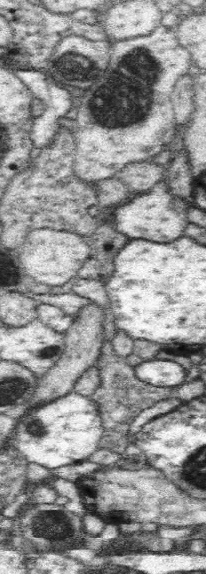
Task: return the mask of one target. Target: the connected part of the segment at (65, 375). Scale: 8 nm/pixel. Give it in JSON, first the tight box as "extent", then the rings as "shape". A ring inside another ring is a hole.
{"extent":[29,303,105,404],"shape":[[[89,303],[79,309],[77,316],[71,319],[69,329],[64,331],[64,353],[63,357],[56,361],[42,378],[38,380],[37,387],[33,390],[33,396],[29,399],[30,404],[51,401],[52,398],[61,397],[73,390],[73,383],[79,379],[79,375],[93,365],[100,355],[100,349],[105,341],[105,309],[97,303]]]}

